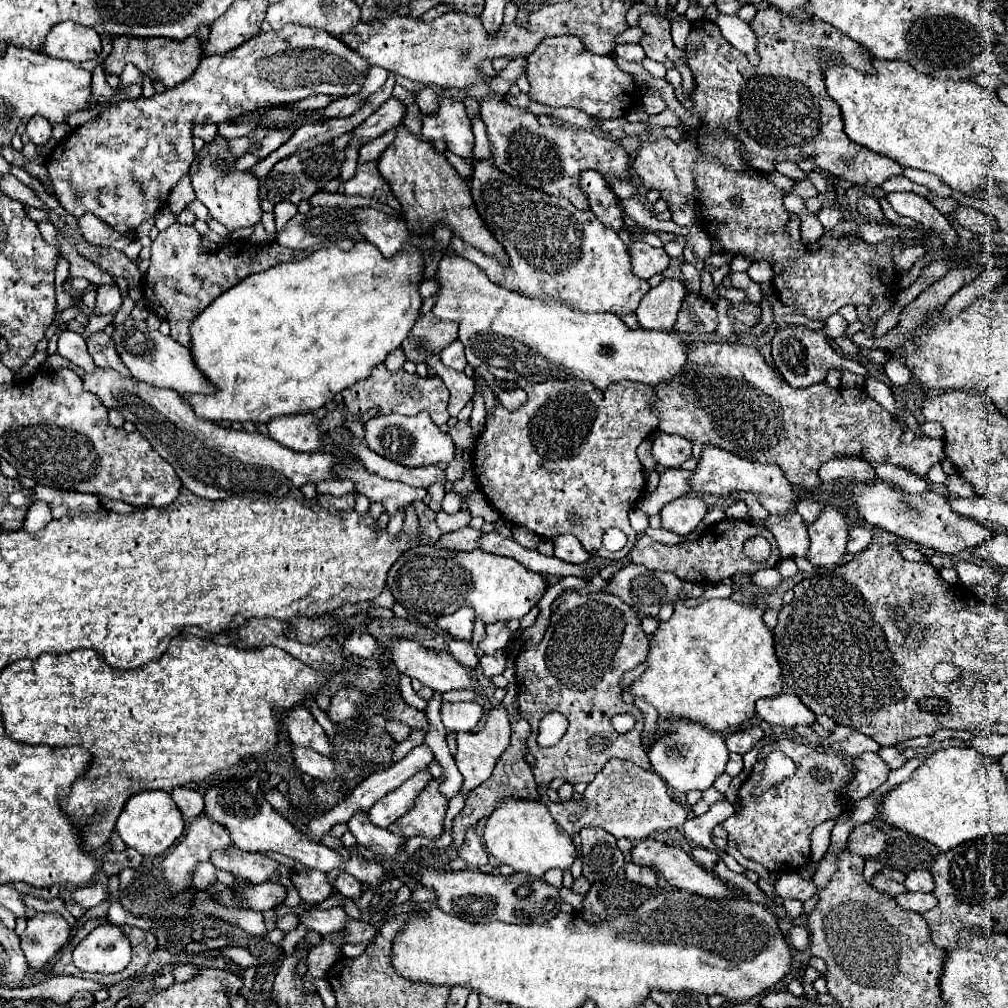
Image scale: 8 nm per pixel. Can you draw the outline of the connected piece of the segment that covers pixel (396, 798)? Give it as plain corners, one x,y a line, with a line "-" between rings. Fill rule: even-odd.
428,769
418,771
416,775
412,775
410,779
406,779
398,789
390,791
384,799
380,799
378,803
372,805
372,809
368,811
370,821
378,827
388,827
394,819
402,817
406,811
412,809
416,797
420,795
420,791
426,787
426,783
432,779

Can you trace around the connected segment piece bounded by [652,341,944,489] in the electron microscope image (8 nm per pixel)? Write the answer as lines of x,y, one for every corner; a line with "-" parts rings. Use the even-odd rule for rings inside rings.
690,343
688,345
688,365
684,367
682,371
682,377
676,377
672,381
666,381
666,383
660,383
654,387
654,397
652,397
652,411
660,417
660,425
658,429
662,429
662,433
676,433
688,441
698,441
700,445
714,445
714,447
722,447
738,457
744,457
748,461
758,461
758,463
774,463
778,465
786,479
792,483
792,485
800,485
800,487
806,487
806,489
818,489
822,485
820,477
818,477
818,469
822,463
834,459
834,457
844,457
844,455
854,455
858,459
864,459
868,463
890,463
890,465
898,465
898,467
908,467
908,471
924,477
928,473
928,469
936,463
940,463
944,459
944,443
941,439
932,439
928,437
915,438
910,443
900,443
900,435
904,433
902,431
902,423
898,423
886,409
882,409
874,399
870,399
870,395
866,393
866,389
858,389
858,387
830,387
826,381
822,383
816,383
816,385
810,385
810,387
804,387
804,389
794,389
790,387
778,371
774,371
772,367
766,365
764,357
760,355
760,351
756,347
750,347
750,345
738,345
738,343

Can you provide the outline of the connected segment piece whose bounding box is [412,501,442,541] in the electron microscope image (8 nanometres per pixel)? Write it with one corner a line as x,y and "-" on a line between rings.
414,501
412,505
414,505
416,513
418,513
418,521
420,521
422,533
424,533
430,541
438,541
438,539
442,537
442,533
440,533
438,525
436,525
436,513
434,513
428,505
424,505
422,501

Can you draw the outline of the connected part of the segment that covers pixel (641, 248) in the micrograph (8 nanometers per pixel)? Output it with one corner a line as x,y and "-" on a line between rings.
636,241
630,245
632,269
642,279
650,279
656,273
662,273
670,265
670,257
664,247
652,247
644,241

